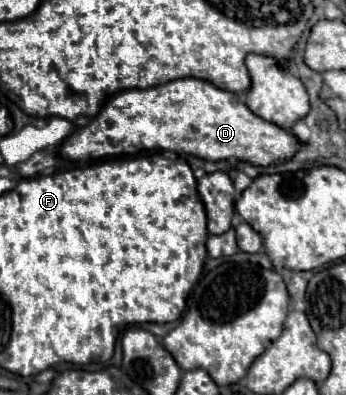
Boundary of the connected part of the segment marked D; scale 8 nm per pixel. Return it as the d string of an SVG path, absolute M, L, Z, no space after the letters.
M179 78L155 88L135 88L113 96L89 124L77 128L61 144L61 156L85 162L159 148L203 160L237 158L253 166L269 166L291 160L301 150L301 140L289 130L257 118L239 94L215 88L205 80Z

